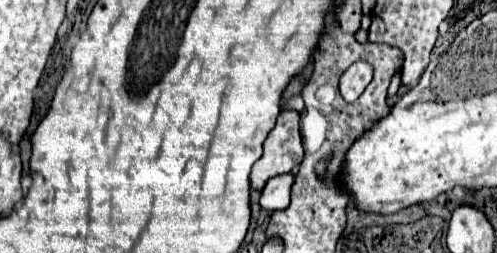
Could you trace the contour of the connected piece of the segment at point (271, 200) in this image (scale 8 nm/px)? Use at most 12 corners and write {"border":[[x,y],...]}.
{"border":[[294,173],[274,177],[262,189],[266,211],[286,209]]}

